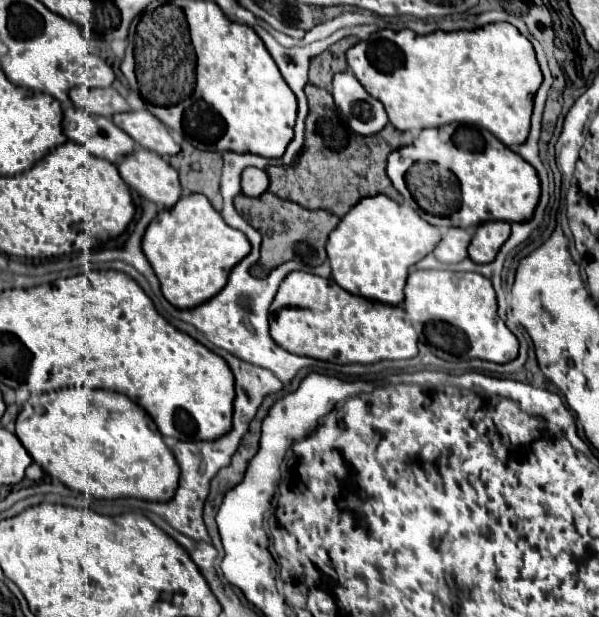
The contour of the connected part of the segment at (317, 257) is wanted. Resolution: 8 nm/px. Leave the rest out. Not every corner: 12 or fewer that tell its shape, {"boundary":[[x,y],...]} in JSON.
{"boundary":[[269,191],[235,209],[263,235],[266,277],[285,261],[317,267],[339,223]]}

